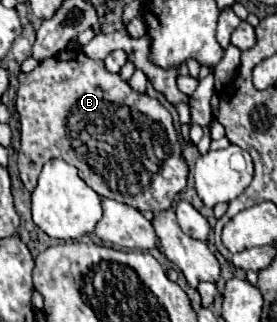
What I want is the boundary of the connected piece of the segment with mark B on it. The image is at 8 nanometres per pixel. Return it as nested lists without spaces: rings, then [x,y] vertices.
[[[62,50],[62,54],[56,54],[54,58],[42,60],[32,72],[28,72],[28,74],[20,72],[20,74],[18,74],[18,82],[20,82],[20,86],[18,86],[18,96],[16,96],[16,112],[18,112],[20,124],[22,124],[22,126],[20,126],[22,146],[20,146],[20,152],[18,152],[18,170],[20,170],[20,180],[22,180],[22,184],[26,186],[26,190],[32,192],[32,190],[36,188],[38,172],[40,172],[42,166],[44,166],[48,160],[52,160],[52,158],[60,158],[60,160],[76,166],[80,178],[82,178],[98,196],[110,198],[110,200],[116,200],[116,202],[124,202],[124,204],[128,204],[128,206],[132,206],[132,208],[136,208],[136,210],[140,210],[140,212],[154,212],[154,214],[158,214],[158,212],[162,212],[162,210],[168,210],[168,208],[172,206],[174,198],[184,190],[186,180],[188,180],[188,166],[186,166],[184,158],[180,156],[182,144],[180,144],[180,138],[178,138],[178,134],[176,134],[176,130],[174,130],[174,126],[172,126],[172,116],[170,116],[170,112],[168,112],[158,100],[154,100],[154,98],[150,98],[150,96],[146,96],[146,94],[134,92],[134,114],[132,114],[132,106],[130,106],[130,104],[132,104],[132,100],[130,100],[132,88],[130,88],[128,82],[124,82],[118,74],[108,72],[100,60],[86,58],[86,54],[84,54],[82,50]]]

